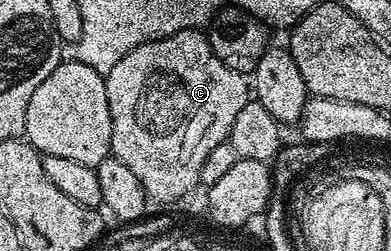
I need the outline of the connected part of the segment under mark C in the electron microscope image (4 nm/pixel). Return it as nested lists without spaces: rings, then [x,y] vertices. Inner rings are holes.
[[[200,29],[179,31],[165,39],[155,39],[149,43],[138,45],[138,49],[126,53],[126,57],[122,57],[118,61],[118,65],[114,65],[114,69],[108,71],[104,84],[106,85],[106,97],[110,101],[110,117],[112,118],[111,154],[118,161],[122,161],[122,165],[126,165],[138,177],[138,181],[142,181],[142,189],[146,189],[149,200],[156,202],[157,199],[160,203],[168,203],[171,199],[180,199],[192,186],[195,188],[199,184],[202,164],[206,161],[206,156],[217,145],[225,143],[230,133],[230,125],[234,125],[239,111],[242,110],[242,105],[246,105],[250,101],[249,80],[245,76],[239,75],[234,69],[222,65],[222,61],[218,61],[218,57],[214,57],[214,49],[210,49],[207,34]]]

